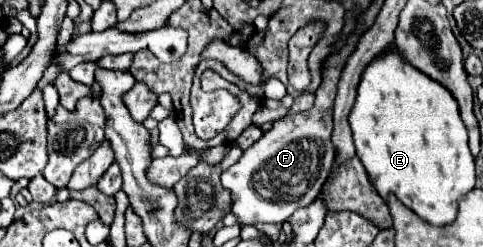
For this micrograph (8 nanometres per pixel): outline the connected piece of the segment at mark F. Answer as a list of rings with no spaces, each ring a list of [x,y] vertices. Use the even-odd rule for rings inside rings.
[[[353,32],[341,52],[327,60],[323,68],[323,82],[315,94],[315,104],[311,110],[275,120],[273,128],[265,132],[253,146],[249,146],[237,164],[221,172],[221,184],[231,192],[231,212],[235,214],[237,224],[251,226],[259,222],[285,222],[297,208],[311,204],[321,192],[335,160],[335,148],[331,144],[331,116],[337,82],[345,60],[355,50],[357,42],[359,36]],[[261,194],[275,194],[275,200],[267,200]]]

